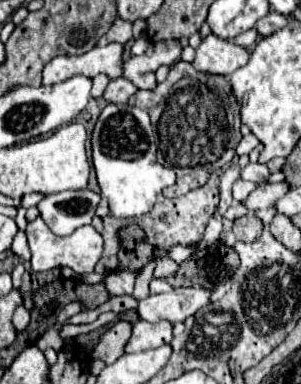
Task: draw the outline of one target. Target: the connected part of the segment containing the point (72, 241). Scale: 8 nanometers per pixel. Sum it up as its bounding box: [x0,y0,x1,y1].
[27,216,103,274]

